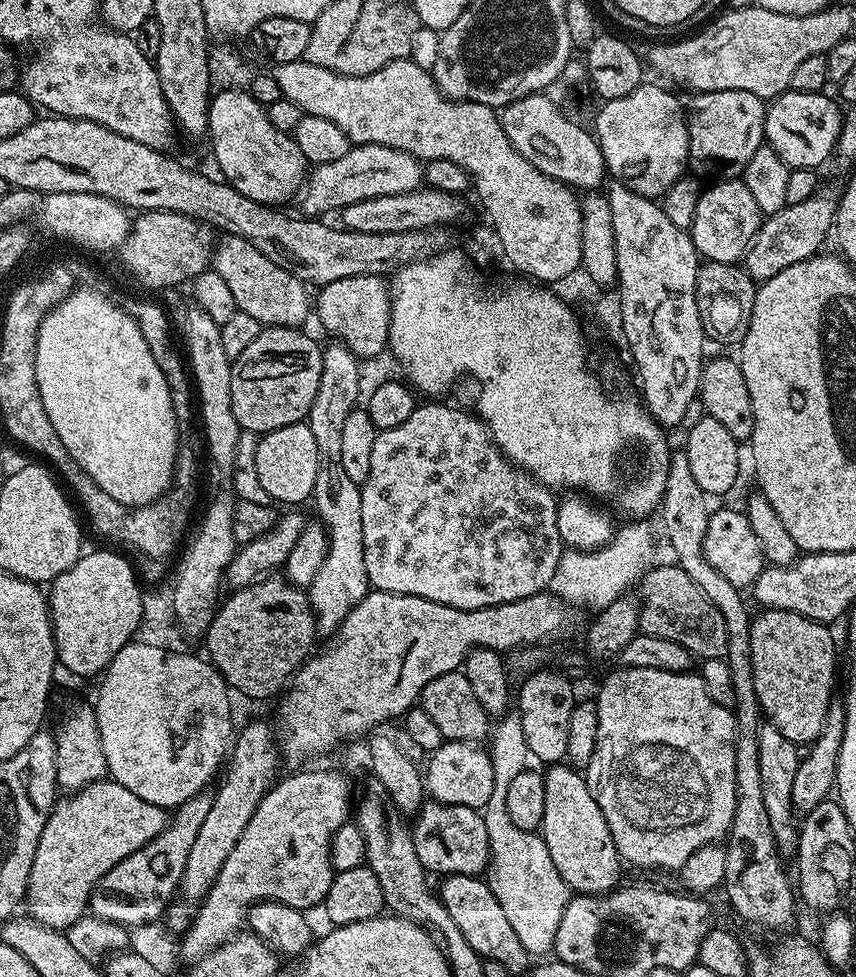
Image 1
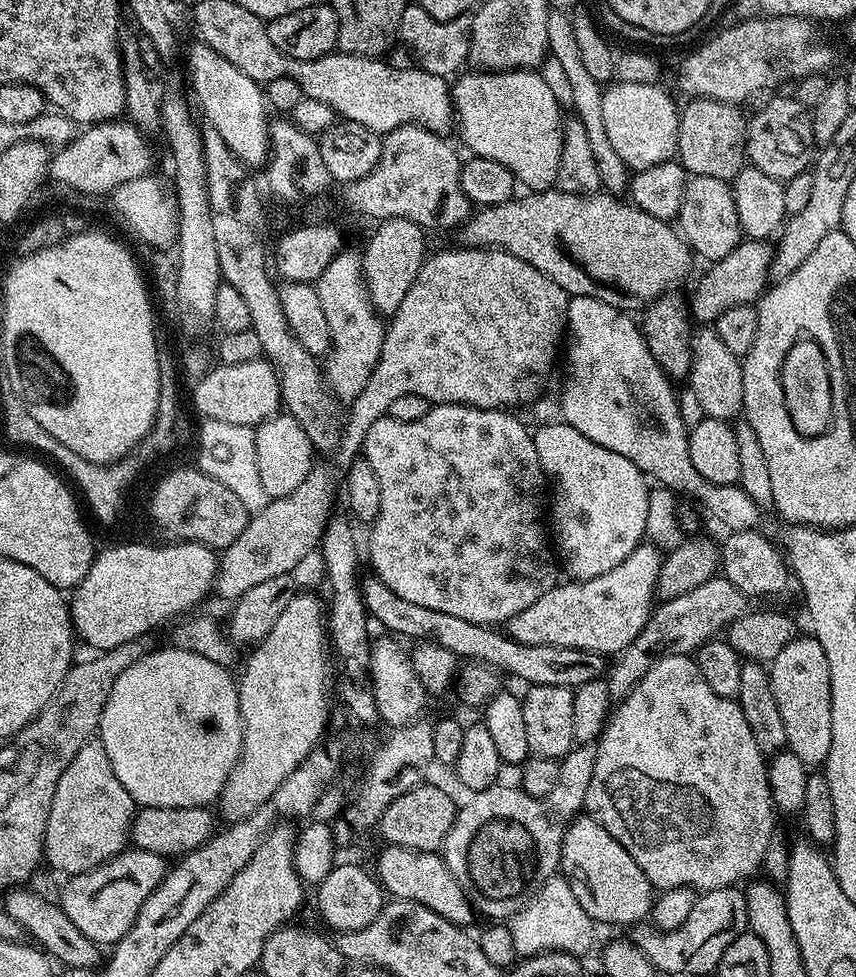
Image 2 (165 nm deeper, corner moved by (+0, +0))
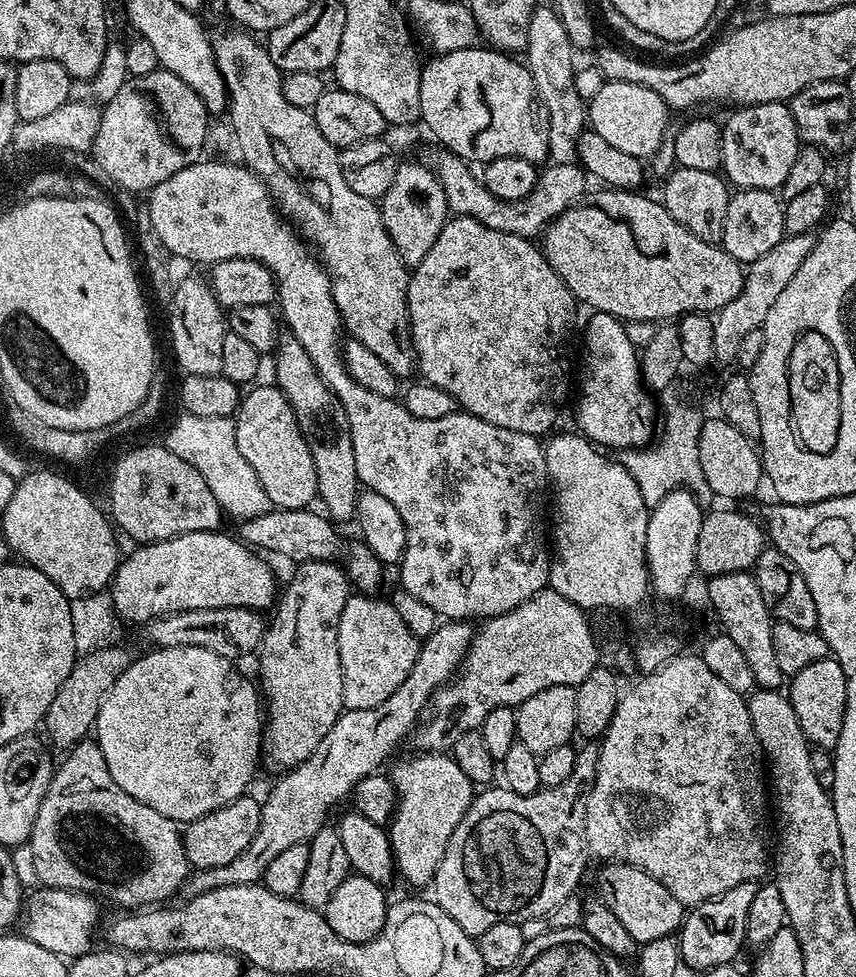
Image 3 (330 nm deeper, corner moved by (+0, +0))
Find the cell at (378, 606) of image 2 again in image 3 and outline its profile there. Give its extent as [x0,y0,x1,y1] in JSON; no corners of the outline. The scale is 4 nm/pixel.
[239,507,382,593]

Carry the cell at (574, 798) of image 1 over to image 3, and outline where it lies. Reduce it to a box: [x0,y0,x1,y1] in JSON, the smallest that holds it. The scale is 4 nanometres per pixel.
[596,862,686,945]

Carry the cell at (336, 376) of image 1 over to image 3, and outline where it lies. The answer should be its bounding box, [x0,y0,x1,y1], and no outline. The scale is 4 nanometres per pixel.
[212,30,417,378]

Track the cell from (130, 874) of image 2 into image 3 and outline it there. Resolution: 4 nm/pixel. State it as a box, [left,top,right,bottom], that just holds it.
[23,887,101,958]

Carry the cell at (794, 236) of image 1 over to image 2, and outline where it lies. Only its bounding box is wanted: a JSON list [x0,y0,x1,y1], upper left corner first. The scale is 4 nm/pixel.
[690,239,774,325]

